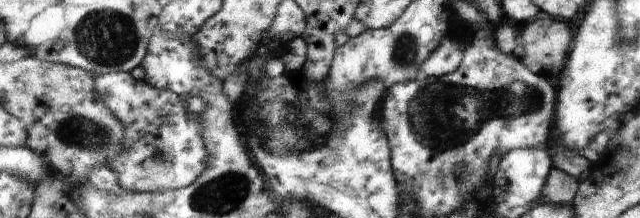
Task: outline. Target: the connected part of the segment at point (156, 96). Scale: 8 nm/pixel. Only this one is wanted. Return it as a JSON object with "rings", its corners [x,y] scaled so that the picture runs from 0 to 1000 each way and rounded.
{"rings":[[[202,330],[164,339],[150,362],[150,381],[170,491],[189,555],[195,555],[195,592],[202,592],[195,702],[177,739],[175,766],[195,872],[261,881],[286,867],[323,784],[327,702],[320,665],[319,564],[311,523],[295,509],[280,436],[239,399],[228,362],[214,367]]]}

